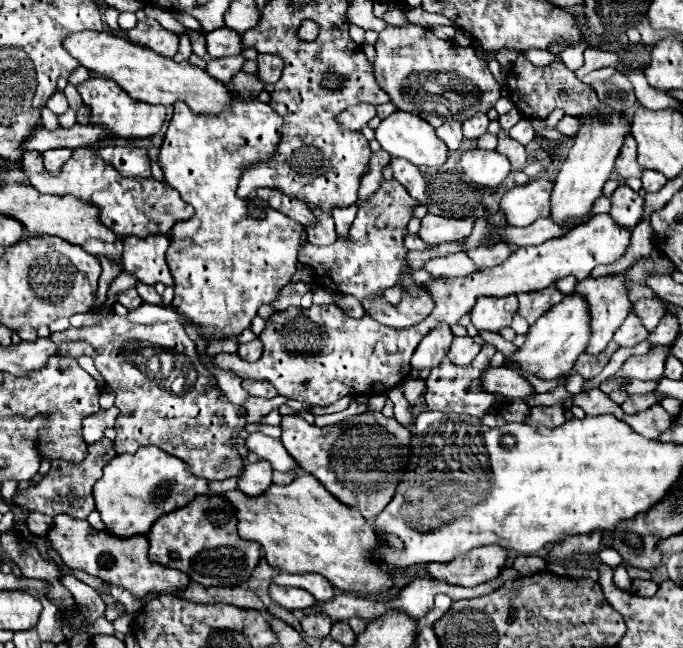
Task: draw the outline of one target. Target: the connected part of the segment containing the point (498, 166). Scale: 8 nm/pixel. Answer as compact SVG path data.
M467 150L461 154L459 160L463 172L469 172L467 176L487 188L495 188L499 184L503 184L503 180L507 178L507 174L511 172L511 164L509 158L499 154L499 152L489 152L489 150Z

